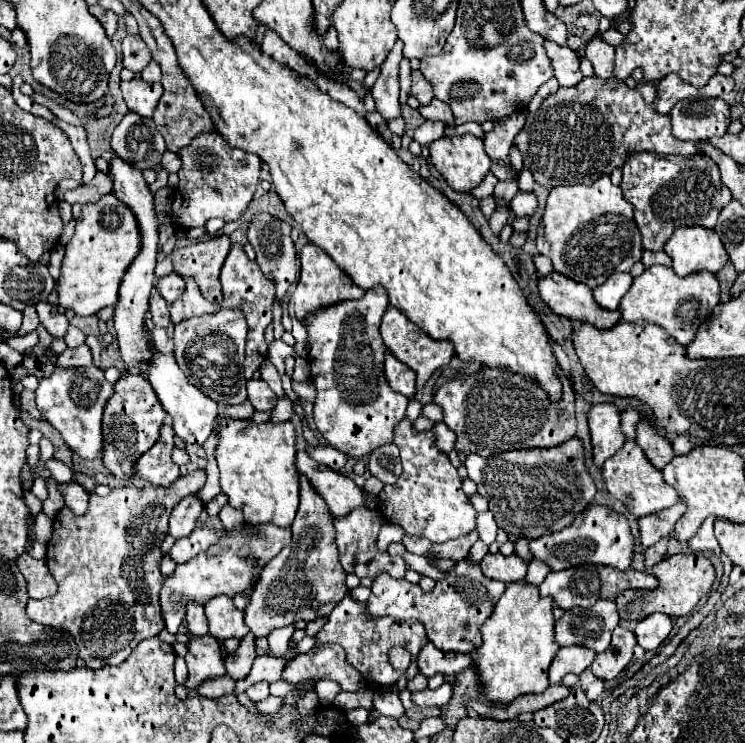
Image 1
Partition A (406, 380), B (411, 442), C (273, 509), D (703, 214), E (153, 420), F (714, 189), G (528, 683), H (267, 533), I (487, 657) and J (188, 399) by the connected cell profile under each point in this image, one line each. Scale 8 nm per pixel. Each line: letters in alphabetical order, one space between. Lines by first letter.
A
B
C
D F
E
G I
H
J

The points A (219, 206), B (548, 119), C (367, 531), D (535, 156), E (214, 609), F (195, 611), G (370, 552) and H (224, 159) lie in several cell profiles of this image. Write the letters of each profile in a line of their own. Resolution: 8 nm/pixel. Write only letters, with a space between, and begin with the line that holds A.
A H
B D
C G
E
F

